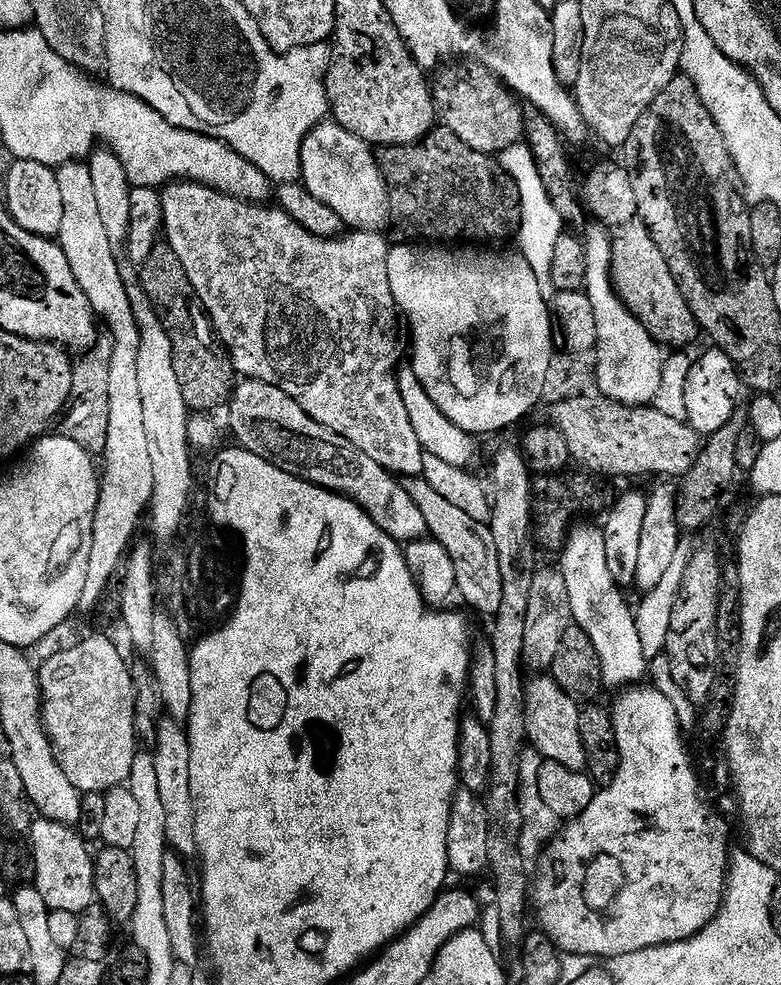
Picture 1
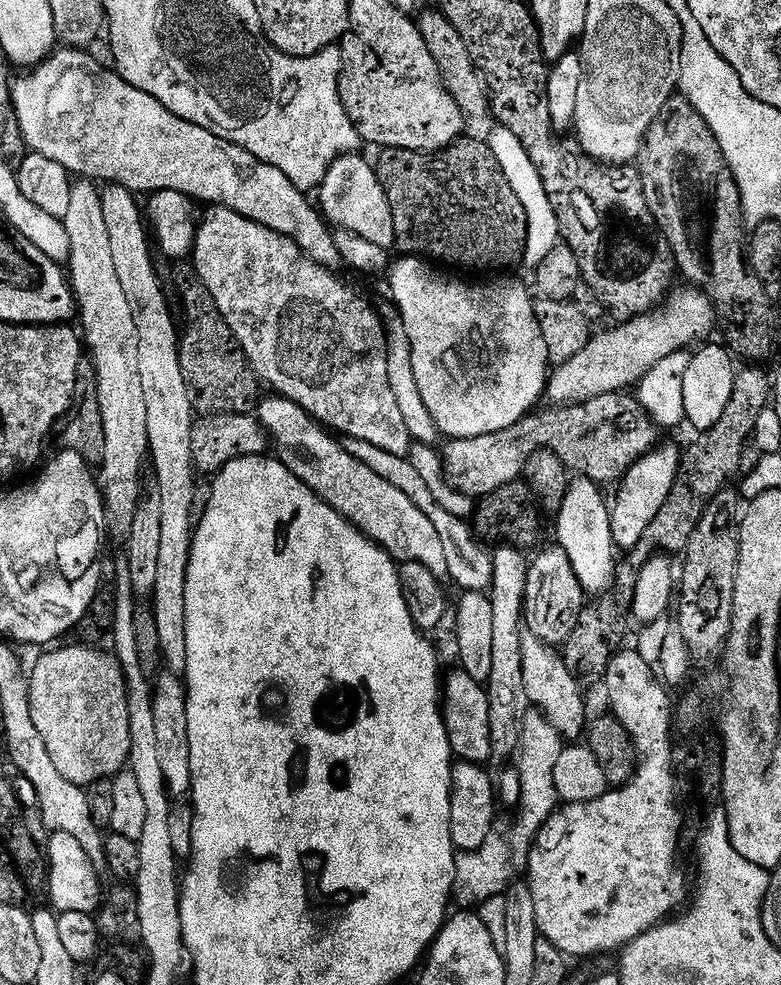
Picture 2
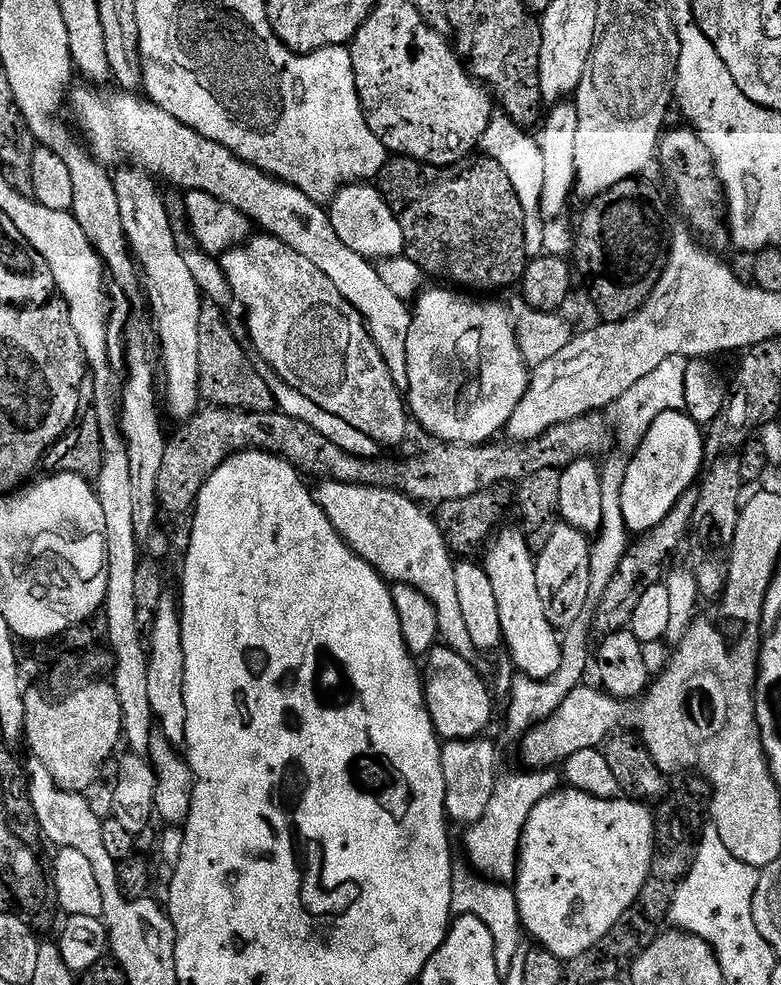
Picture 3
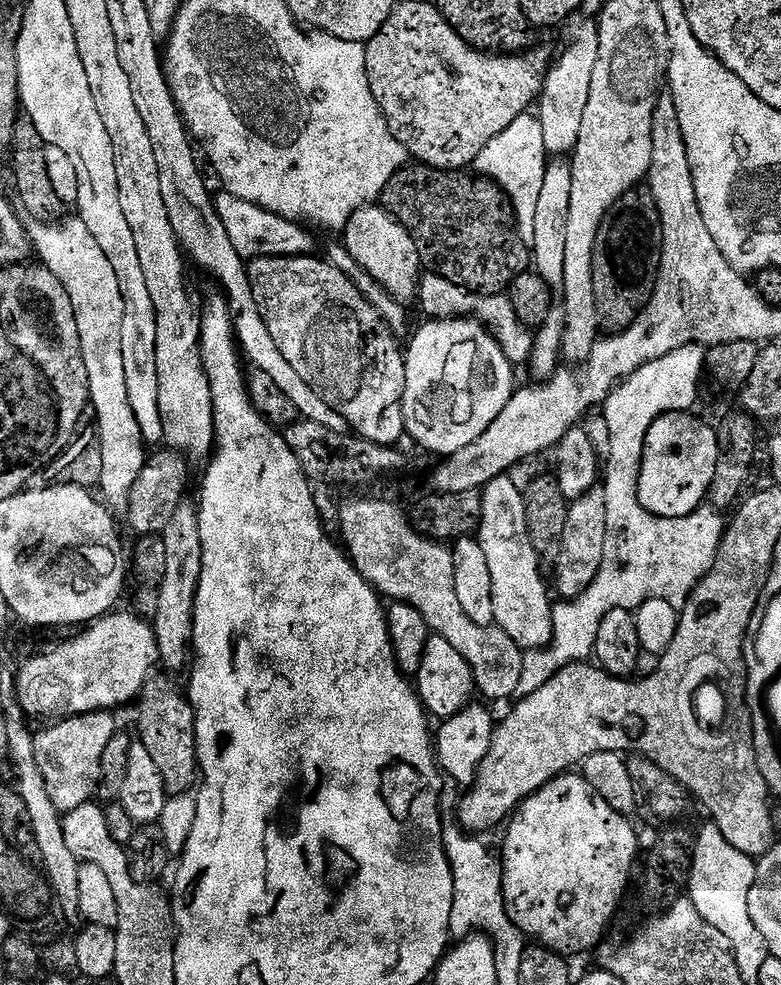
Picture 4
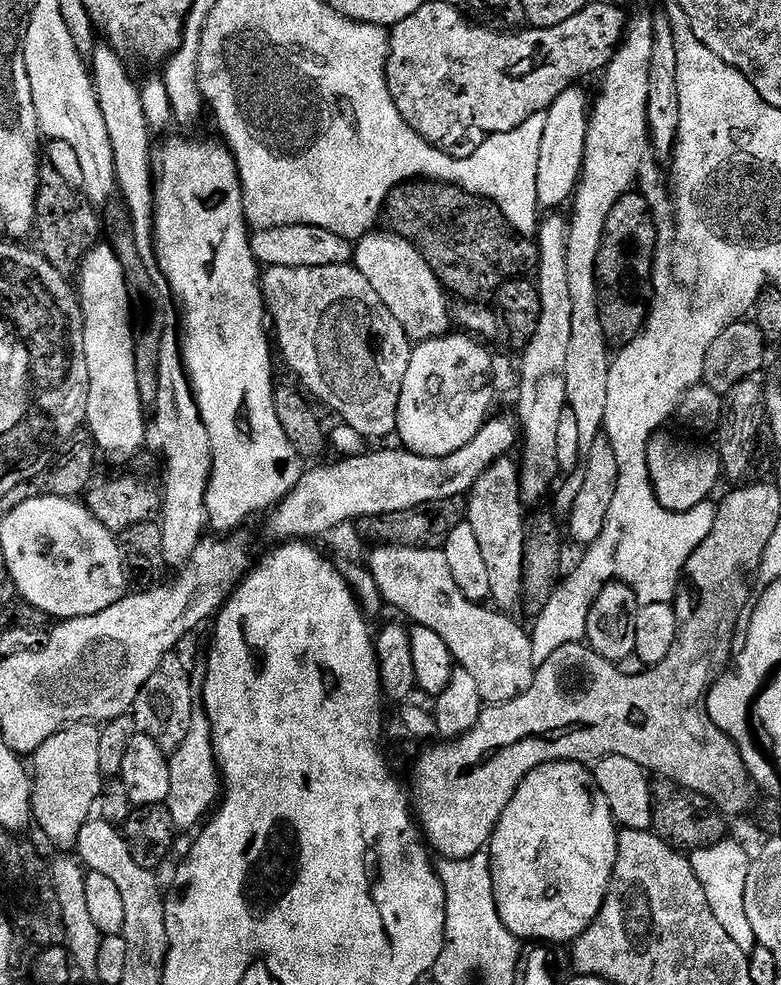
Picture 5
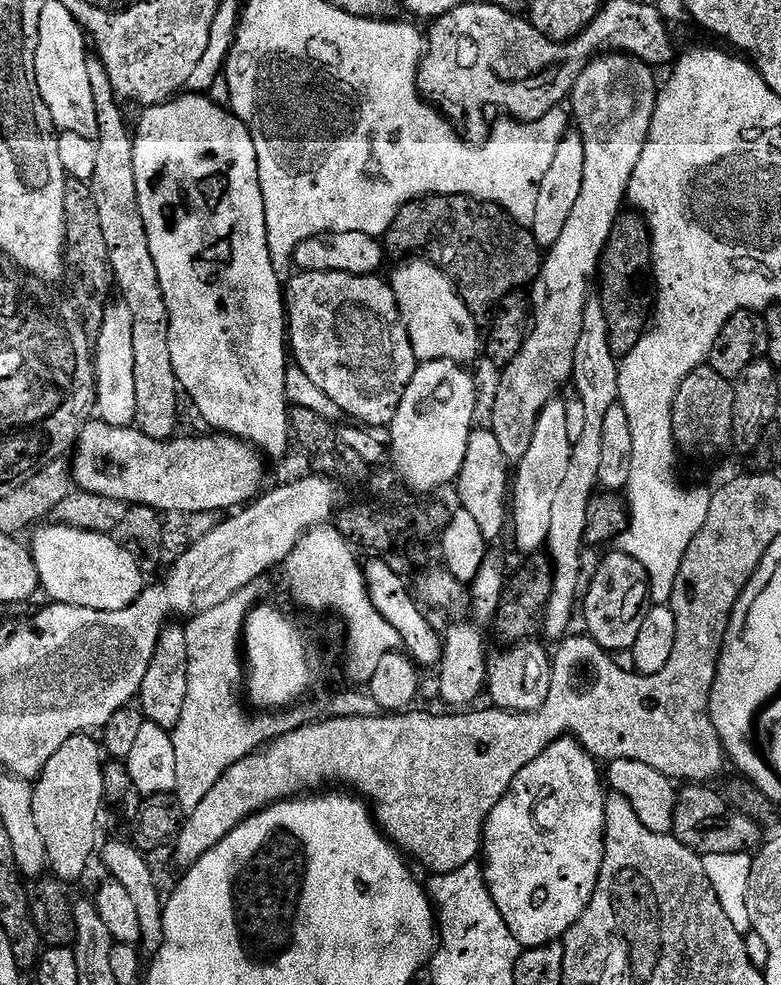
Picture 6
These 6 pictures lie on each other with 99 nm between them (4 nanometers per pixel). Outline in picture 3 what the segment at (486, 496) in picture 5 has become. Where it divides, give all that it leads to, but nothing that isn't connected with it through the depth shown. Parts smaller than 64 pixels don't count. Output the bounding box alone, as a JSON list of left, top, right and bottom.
[482,527,562,680]

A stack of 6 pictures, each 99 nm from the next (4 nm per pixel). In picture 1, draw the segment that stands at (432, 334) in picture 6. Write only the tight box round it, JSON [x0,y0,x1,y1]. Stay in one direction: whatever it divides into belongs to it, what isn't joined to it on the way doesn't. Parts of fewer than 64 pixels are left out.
[300,122,390,233]

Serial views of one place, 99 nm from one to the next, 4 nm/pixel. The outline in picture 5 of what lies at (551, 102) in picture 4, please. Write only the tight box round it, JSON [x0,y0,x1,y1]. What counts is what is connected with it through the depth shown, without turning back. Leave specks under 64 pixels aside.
[538,87,590,210]

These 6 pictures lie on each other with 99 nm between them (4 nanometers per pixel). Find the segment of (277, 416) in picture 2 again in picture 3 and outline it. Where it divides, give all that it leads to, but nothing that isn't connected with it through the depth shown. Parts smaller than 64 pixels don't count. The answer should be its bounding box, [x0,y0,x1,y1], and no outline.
[314,480,478,661]

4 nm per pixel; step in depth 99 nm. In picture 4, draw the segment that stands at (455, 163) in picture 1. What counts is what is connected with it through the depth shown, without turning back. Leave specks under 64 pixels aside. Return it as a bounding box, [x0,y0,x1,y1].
[382,162,530,296]

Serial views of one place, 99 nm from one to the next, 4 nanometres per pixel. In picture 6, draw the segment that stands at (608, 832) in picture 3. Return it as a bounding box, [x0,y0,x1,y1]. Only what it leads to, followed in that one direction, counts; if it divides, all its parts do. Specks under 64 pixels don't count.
[484,738,606,949]

